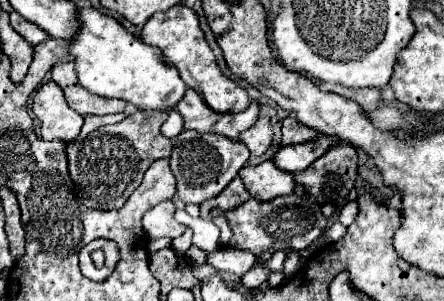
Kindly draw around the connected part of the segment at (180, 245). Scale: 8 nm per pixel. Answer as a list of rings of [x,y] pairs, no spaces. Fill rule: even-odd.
[[[188,228],[182,236],[178,236],[176,240],[172,240],[172,248],[174,248],[178,254],[186,254],[190,246],[192,246],[192,230],[190,230],[190,228]]]

